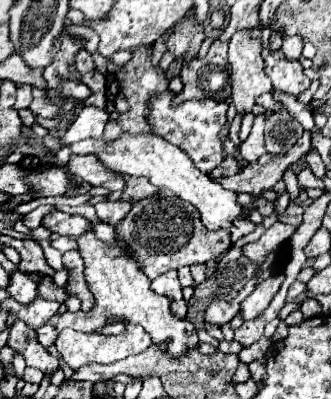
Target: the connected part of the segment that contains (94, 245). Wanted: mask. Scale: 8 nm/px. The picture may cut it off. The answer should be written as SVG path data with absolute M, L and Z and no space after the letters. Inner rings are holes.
M90 228L88 232L84 232L84 236L78 238L78 252L84 260L84 266L86 266L84 276L86 276L90 292L96 296L96 306L90 312L79 310L78 312L66 312L62 316L60 314L52 316L48 320L48 324L44 324L42 328L36 330L42 346L54 344L56 336L64 328L74 328L74 330L82 330L82 332L96 332L98 328L106 326L106 320L112 316L124 318L126 324L140 324L152 336L154 344L170 340L168 350L172 356L180 356L180 354L188 352L190 348L198 346L198 336L196 336L192 322L188 322L186 318L184 320L176 318L170 312L170 300L166 296L160 296L160 294L150 290L150 280L142 272L140 262L134 260L132 252L128 250L128 246L120 238L116 238L114 244L106 244L106 242L98 240L94 236L94 228Z

